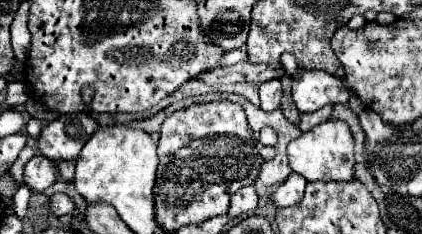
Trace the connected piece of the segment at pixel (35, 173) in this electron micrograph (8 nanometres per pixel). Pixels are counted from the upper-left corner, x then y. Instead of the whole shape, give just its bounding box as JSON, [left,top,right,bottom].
[23,156,55,192]

